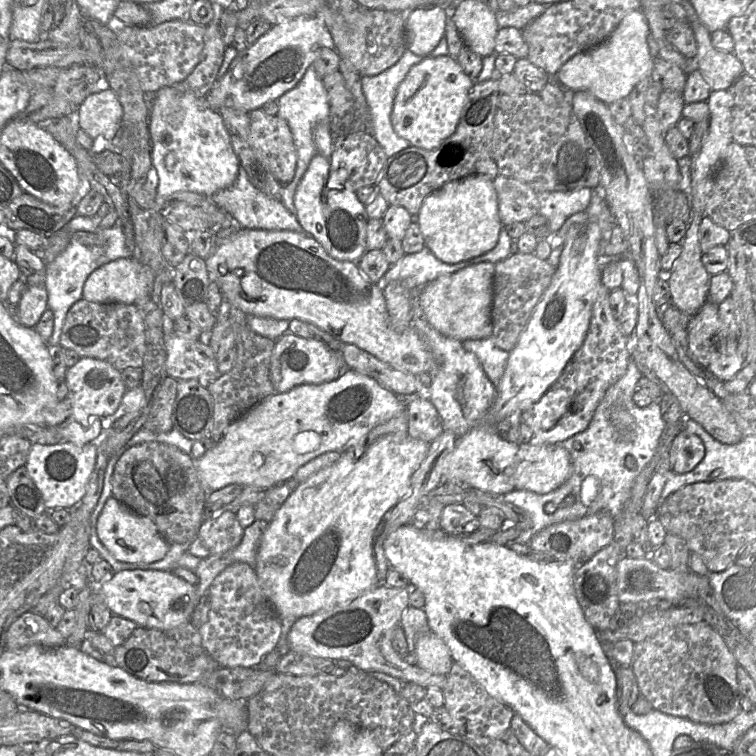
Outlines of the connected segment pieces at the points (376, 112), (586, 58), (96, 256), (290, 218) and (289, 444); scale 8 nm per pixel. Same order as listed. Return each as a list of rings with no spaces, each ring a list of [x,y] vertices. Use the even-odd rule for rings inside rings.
[[[406,48],[401,58],[393,66],[373,76],[361,76],[362,91],[371,113],[371,134],[380,144],[387,157],[391,157],[410,146],[410,143],[406,139],[400,137],[394,131],[391,124],[391,112],[399,84],[406,77],[411,67],[421,62],[425,57],[416,55]]]
[[[642,10],[629,12],[603,42],[572,56],[551,80],[554,79],[564,89],[589,92],[606,105],[627,98],[635,85],[650,77],[653,70],[654,58],[647,43],[649,34]]]
[[[71,239],[59,255],[46,264],[45,288],[48,295],[47,306],[53,312],[54,317],[53,332],[47,344],[50,348],[60,346],[60,335],[67,312],[75,302],[82,299],[84,283],[88,276],[95,269],[109,262],[111,262],[110,256],[107,256],[104,248],[95,245],[84,245],[78,240]]]
[[[240,167],[237,177],[232,185],[220,189],[207,196],[221,209],[225,210],[239,228],[261,230],[289,230],[304,233],[305,230],[295,215],[289,212],[279,199],[267,196],[258,190],[249,180],[246,171]]]
[[[348,368],[338,379],[320,385],[302,384],[288,392],[275,392],[230,424],[223,439],[195,460],[204,491],[216,491],[231,484],[273,487],[294,477],[297,470],[314,458],[351,447],[372,428],[407,409],[401,397],[376,380]]]

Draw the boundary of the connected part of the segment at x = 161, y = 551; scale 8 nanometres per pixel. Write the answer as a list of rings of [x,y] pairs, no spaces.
[[[110,497],[98,517],[96,531],[99,540],[111,555],[123,563],[149,564],[161,560],[170,548],[170,544],[159,533],[155,523],[141,516],[114,497]]]

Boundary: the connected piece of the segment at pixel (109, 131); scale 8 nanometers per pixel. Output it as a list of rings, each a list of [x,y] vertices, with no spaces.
[[[100,88],[88,95],[76,111],[76,121],[94,140],[104,136],[112,140],[120,131],[123,115],[122,105],[110,88]]]

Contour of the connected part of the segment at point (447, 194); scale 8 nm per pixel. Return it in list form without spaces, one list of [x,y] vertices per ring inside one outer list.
[[[470,175],[450,181],[433,191],[423,201],[416,221],[425,247],[448,264],[465,261],[490,251],[497,244],[500,230],[504,227],[498,213],[493,181],[485,175]]]

